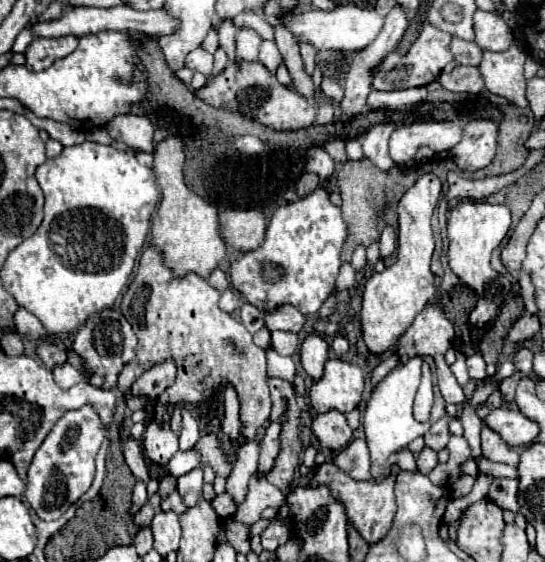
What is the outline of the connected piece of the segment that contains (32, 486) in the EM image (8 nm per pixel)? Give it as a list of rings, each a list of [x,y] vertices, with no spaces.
[[[83,405],[81,409],[67,411],[57,425],[51,429],[43,445],[37,449],[29,475],[25,497],[31,509],[45,521],[59,519],[69,505],[73,505],[87,489],[95,477],[95,455],[105,439],[105,425],[99,421],[99,415],[91,405]]]

